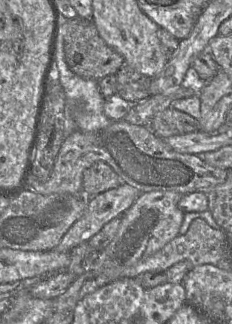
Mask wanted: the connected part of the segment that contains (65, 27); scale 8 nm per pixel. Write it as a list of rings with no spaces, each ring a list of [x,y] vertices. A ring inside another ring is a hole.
[[[79,16],[73,19],[62,17],[58,34],[63,34],[65,60],[70,70],[84,79],[100,79],[116,74],[125,65],[124,58],[109,47],[100,37],[92,20]]]

